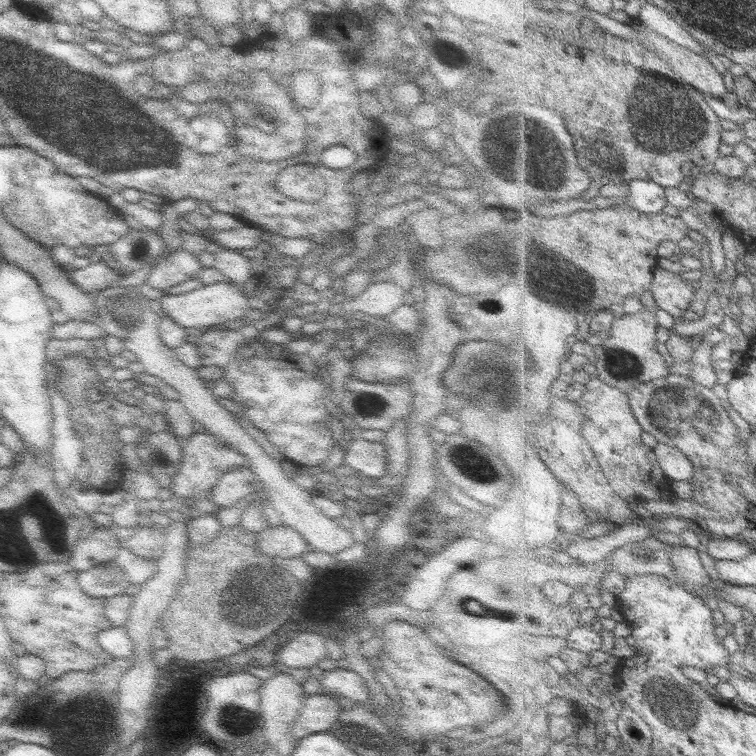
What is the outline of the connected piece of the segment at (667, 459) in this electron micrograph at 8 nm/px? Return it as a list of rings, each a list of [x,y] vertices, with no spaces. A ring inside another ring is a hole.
[[[660,443],[655,448],[660,466],[673,481],[690,481],[695,478],[696,470],[692,459],[676,446]]]

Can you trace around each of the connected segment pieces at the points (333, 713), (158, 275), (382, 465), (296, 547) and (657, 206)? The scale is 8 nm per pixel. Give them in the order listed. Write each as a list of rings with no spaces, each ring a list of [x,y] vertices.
[[[320,693],[308,695],[304,705],[303,712],[293,727],[297,741],[316,732],[330,730],[330,726],[333,726],[343,714],[342,706],[335,696]]]
[[[181,249],[170,254],[165,260],[156,261],[149,269],[146,283],[152,288],[166,292],[172,286],[198,277],[205,265],[204,257],[195,256]]]
[[[359,435],[354,437],[346,448],[344,462],[355,472],[366,475],[367,482],[388,479],[388,453],[386,453],[386,447],[382,440],[371,442]]]
[[[276,525],[261,532],[258,547],[266,555],[289,559],[303,556],[309,550],[308,541],[295,528]]]
[[[636,180],[628,183],[630,196],[628,205],[640,213],[661,215],[668,206],[666,187],[648,180]]]

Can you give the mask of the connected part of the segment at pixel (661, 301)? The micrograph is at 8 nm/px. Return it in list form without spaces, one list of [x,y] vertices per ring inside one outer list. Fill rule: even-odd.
[[[659,266],[655,270],[654,282],[651,288],[659,309],[663,309],[679,321],[691,308],[696,297],[694,284],[684,281],[678,273],[670,272]]]

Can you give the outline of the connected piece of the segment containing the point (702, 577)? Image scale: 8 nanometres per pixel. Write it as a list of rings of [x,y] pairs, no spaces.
[[[668,546],[672,553],[672,563],[674,563],[675,572],[682,578],[682,586],[686,587],[692,594],[706,599],[708,584],[712,578],[704,568],[700,559],[700,552],[696,548],[688,546]]]

